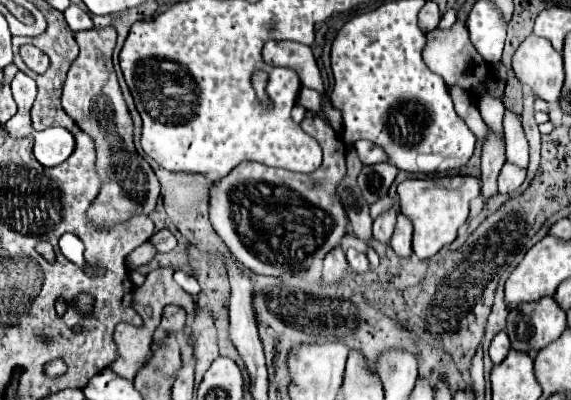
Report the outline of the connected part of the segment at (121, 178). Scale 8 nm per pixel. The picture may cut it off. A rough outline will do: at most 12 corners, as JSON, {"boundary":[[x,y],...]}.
{"boundary":[[113,27],[77,31],[61,105],[95,139],[111,227],[151,213],[159,183],[133,145]]}

